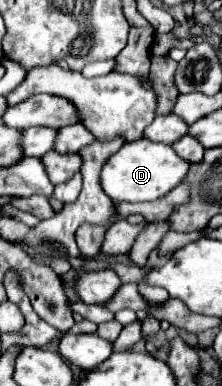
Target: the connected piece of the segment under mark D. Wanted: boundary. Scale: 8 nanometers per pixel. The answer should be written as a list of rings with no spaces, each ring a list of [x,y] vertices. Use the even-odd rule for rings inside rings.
[[[151,140],[125,142],[101,168],[101,188],[113,202],[151,202],[169,194],[187,174],[189,162],[179,158],[171,146]]]

